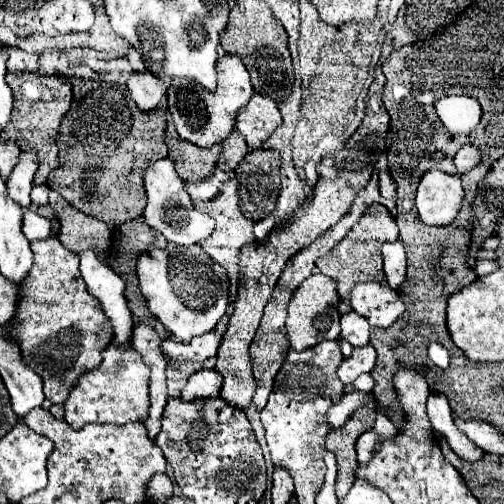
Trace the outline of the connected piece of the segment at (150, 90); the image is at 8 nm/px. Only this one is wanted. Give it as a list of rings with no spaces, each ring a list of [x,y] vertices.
[[[146,68],[130,76],[128,90],[132,100],[138,104],[138,108],[148,112],[148,110],[154,110],[154,106],[158,106],[158,102],[166,94],[166,84]]]

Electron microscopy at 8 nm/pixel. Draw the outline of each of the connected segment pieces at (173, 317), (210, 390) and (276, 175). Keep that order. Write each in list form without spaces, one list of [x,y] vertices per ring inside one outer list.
[[[198,244],[178,248],[178,258],[170,258],[166,250],[152,248],[138,258],[138,278],[150,312],[180,342],[212,332],[228,310],[228,274]]]
[[[200,370],[188,378],[188,384],[182,388],[182,400],[196,400],[206,396],[218,396],[222,388],[222,376],[216,370]]]
[[[264,148],[250,150],[234,172],[236,172],[236,180],[240,184],[238,194],[240,194],[242,214],[254,222],[268,216],[274,210],[278,194],[280,194],[280,154],[276,150],[264,150]]]

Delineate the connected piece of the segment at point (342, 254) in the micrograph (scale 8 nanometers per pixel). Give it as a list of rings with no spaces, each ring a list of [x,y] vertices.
[[[372,204],[362,218],[354,224],[354,228],[344,236],[344,240],[340,244],[336,244],[326,256],[316,260],[316,266],[322,274],[326,274],[328,278],[336,280],[336,292],[342,300],[346,300],[350,288],[358,282],[366,282],[366,280],[378,280],[380,284],[386,284],[384,280],[384,272],[382,272],[382,252],[380,246],[384,242],[392,242],[398,238],[398,226],[396,226],[396,218],[382,206],[382,204]]]

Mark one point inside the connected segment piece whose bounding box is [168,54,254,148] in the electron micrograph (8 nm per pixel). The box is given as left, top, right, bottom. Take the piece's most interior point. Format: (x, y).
(202, 117)

